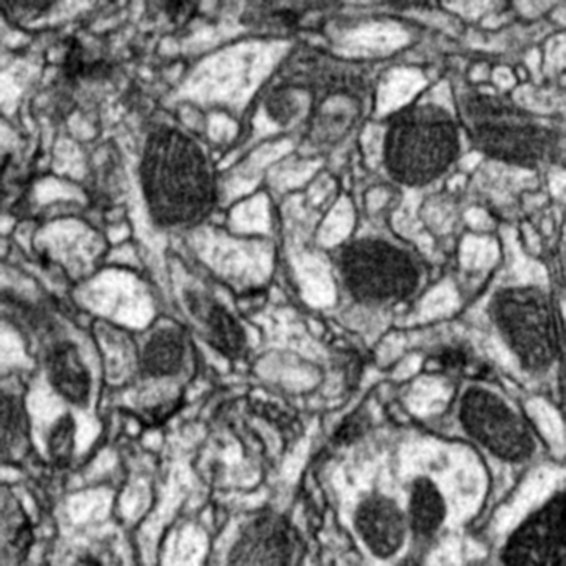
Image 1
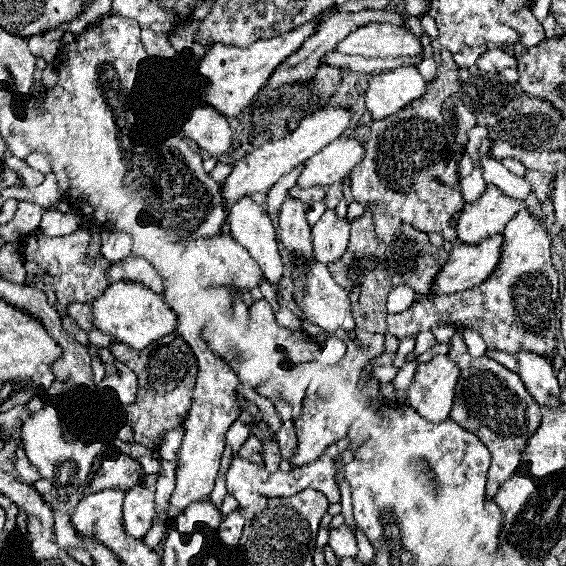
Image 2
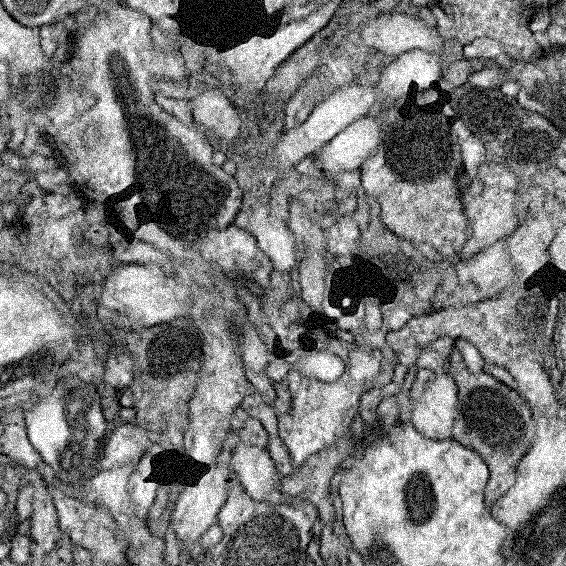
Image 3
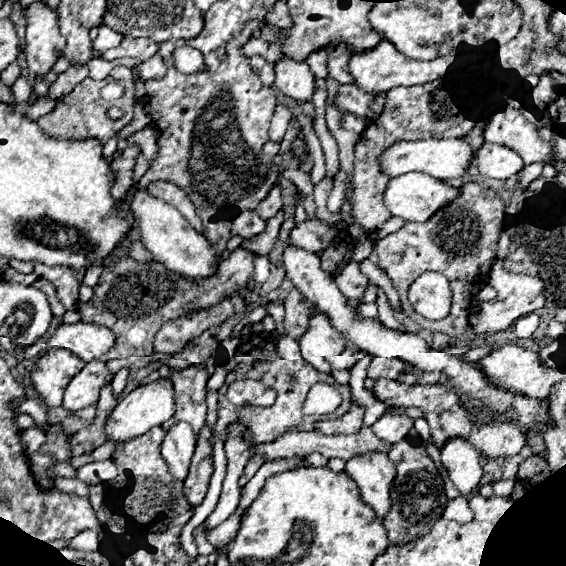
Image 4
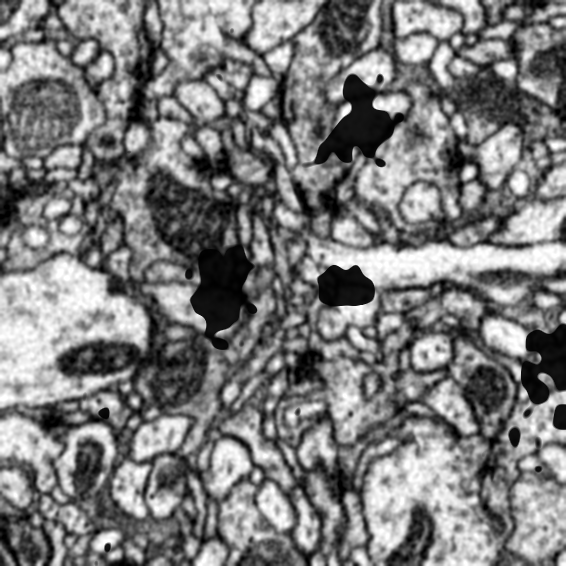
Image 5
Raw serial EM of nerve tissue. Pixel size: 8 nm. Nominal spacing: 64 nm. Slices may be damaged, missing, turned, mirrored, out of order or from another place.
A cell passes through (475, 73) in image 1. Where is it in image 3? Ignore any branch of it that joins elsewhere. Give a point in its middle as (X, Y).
(417, 173)

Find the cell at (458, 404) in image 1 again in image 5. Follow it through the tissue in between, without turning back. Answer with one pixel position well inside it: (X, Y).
(492, 391)

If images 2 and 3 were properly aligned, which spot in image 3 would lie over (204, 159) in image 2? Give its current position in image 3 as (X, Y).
(214, 150)

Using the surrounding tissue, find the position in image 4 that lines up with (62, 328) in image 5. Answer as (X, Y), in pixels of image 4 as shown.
(58, 198)

